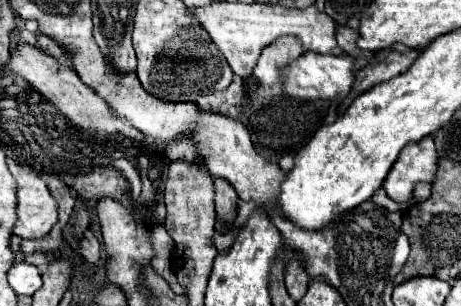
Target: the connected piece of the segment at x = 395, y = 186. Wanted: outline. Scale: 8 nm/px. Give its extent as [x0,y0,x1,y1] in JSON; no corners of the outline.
[384,136,438,204]

